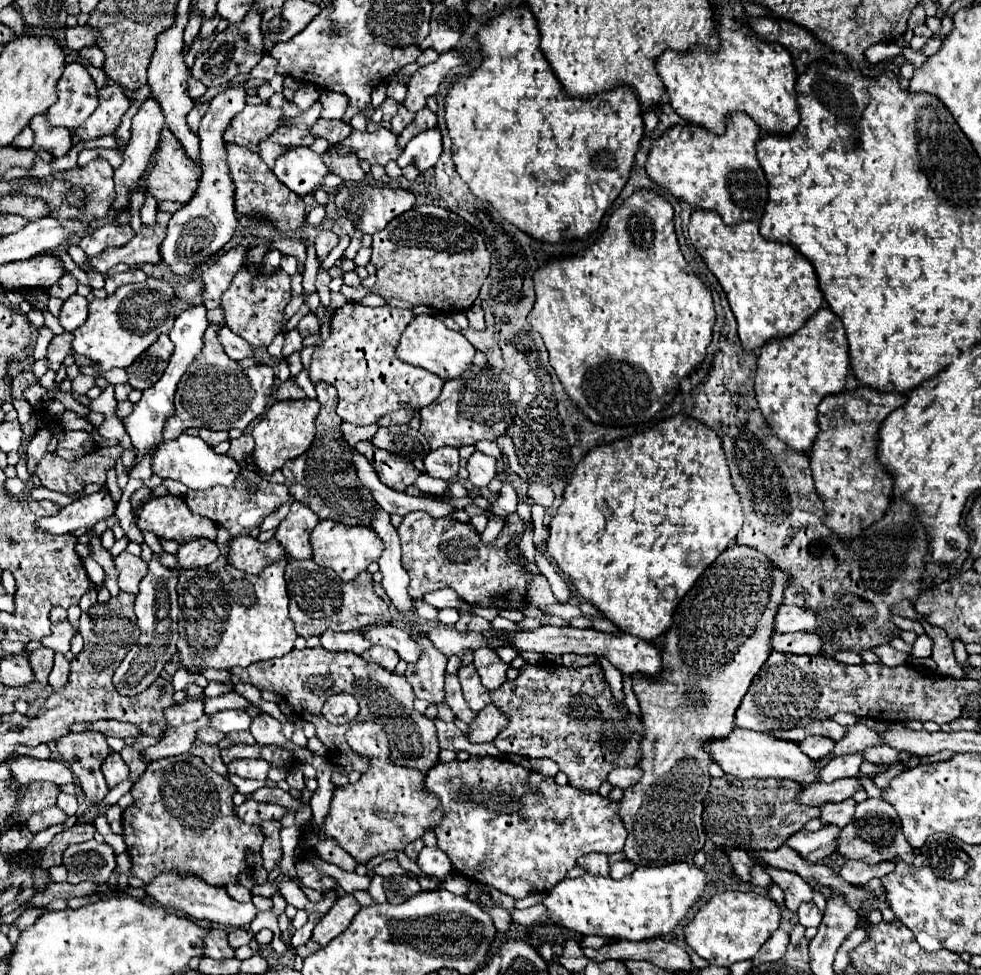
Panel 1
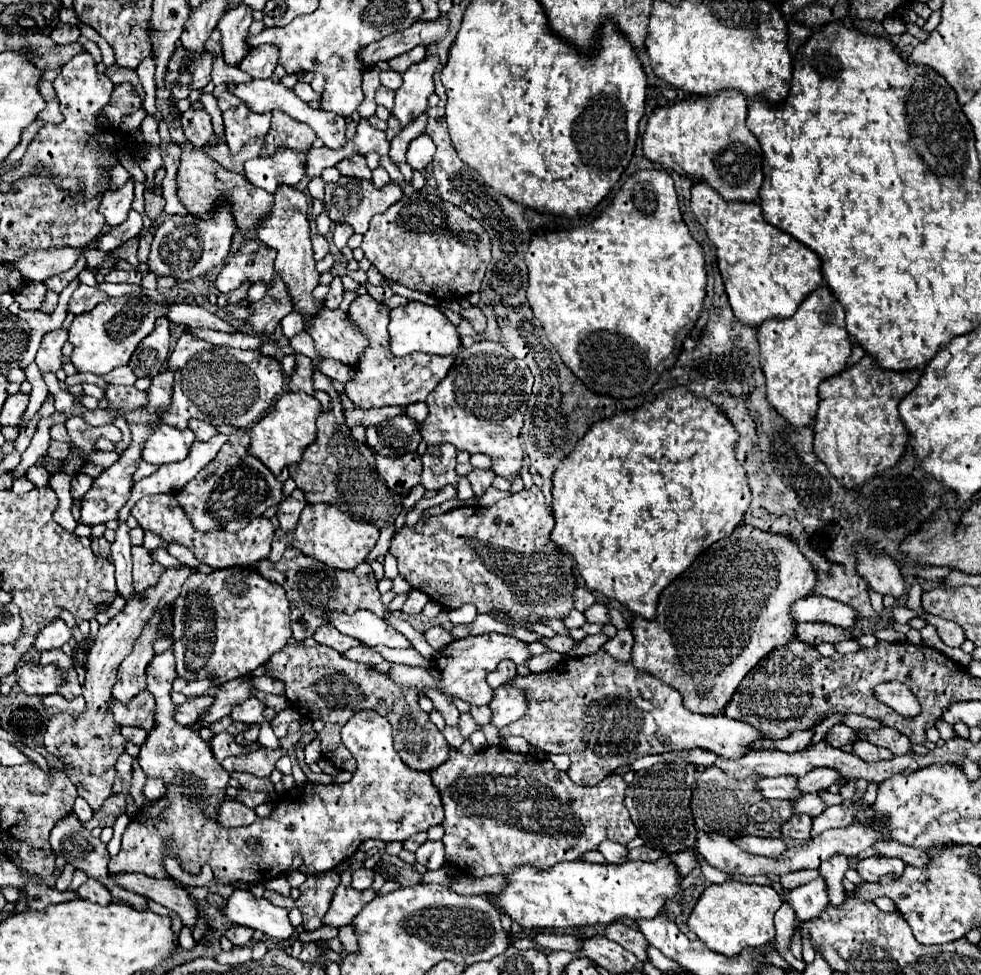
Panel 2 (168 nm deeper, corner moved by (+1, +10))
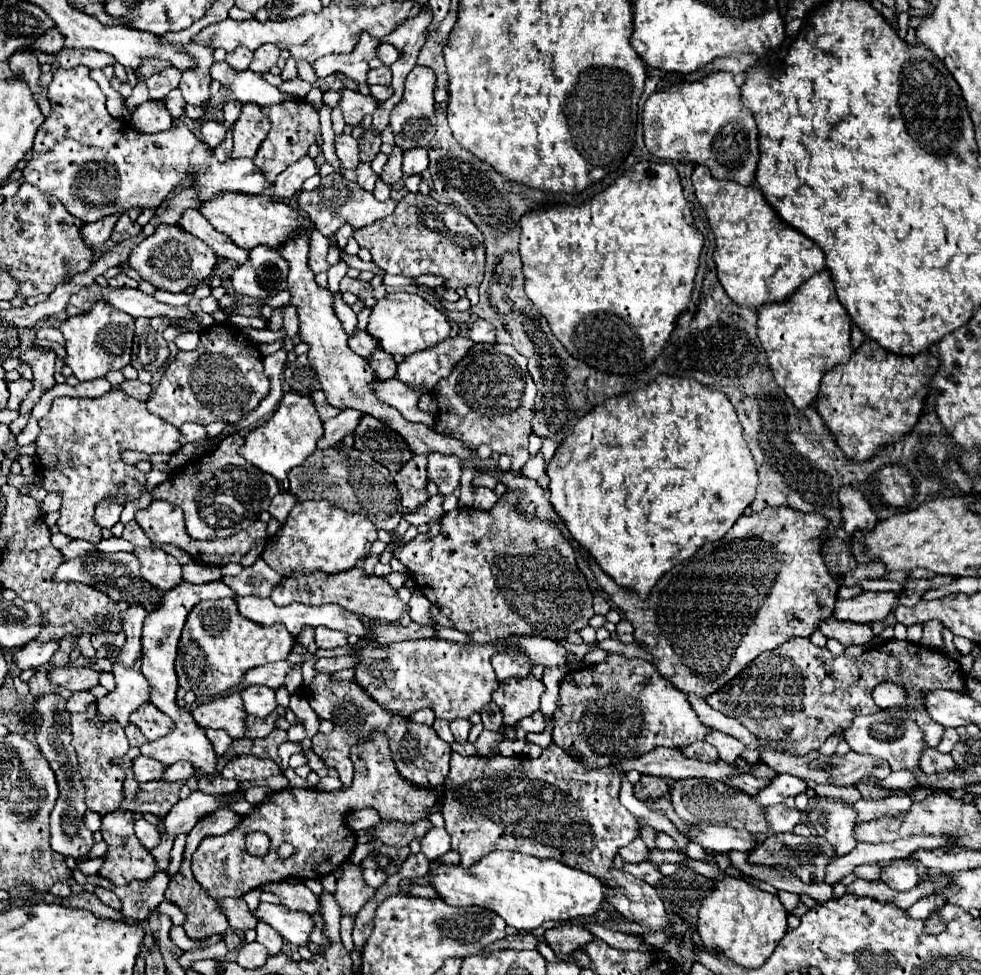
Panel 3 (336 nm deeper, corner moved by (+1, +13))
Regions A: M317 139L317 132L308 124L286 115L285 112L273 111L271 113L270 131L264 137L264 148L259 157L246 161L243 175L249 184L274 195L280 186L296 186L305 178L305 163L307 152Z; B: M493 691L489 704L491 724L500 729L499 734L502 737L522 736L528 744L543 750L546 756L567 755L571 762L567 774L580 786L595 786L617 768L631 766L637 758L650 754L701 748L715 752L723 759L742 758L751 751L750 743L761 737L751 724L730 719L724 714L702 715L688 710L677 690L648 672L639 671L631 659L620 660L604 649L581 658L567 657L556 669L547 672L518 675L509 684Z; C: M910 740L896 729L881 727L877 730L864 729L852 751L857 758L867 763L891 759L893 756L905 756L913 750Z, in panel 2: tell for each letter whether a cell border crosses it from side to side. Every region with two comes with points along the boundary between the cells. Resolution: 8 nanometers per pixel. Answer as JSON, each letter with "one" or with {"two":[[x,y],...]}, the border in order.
{"A":{"two":[[306,153],[284,148],[271,156],[259,157]]},"B":{"two":[[509,684],[511,683],[525,692],[528,707],[521,717],[500,729]]},"C":{"two":[[860,740],[867,740],[885,747],[893,755]]}}

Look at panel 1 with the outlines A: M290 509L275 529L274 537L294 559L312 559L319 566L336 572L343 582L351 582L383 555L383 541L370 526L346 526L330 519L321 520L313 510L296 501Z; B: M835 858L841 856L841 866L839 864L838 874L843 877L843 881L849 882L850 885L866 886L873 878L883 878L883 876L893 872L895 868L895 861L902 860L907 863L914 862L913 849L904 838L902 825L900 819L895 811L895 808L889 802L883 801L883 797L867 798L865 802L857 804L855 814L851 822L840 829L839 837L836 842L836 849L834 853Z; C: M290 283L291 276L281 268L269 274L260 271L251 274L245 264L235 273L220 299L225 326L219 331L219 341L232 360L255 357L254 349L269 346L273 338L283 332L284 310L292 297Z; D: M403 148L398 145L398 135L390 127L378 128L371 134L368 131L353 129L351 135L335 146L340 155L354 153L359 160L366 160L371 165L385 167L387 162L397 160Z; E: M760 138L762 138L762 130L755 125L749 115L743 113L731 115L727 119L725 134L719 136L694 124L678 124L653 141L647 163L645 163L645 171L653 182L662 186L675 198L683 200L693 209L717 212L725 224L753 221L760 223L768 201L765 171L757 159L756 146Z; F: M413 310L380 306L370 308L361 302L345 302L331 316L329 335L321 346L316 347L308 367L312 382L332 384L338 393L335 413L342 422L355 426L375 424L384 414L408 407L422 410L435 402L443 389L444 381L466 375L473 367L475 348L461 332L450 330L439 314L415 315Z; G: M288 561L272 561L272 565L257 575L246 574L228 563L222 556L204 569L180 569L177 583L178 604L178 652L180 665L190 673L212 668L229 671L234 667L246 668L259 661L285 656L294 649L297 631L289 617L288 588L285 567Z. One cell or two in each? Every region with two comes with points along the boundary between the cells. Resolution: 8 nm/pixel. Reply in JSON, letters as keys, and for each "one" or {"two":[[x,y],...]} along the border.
{"A":{"two":[[320,519],[309,535],[312,558]]},"B":{"two":[[842,860],[850,858],[865,862],[894,861]]},"C":{"two":[[225,326],[242,337],[253,349]]},"D":"one","E":"one","F":{"two":[[416,315],[399,335],[394,353],[401,360],[411,365],[423,367],[444,380]]},"G":"one"}

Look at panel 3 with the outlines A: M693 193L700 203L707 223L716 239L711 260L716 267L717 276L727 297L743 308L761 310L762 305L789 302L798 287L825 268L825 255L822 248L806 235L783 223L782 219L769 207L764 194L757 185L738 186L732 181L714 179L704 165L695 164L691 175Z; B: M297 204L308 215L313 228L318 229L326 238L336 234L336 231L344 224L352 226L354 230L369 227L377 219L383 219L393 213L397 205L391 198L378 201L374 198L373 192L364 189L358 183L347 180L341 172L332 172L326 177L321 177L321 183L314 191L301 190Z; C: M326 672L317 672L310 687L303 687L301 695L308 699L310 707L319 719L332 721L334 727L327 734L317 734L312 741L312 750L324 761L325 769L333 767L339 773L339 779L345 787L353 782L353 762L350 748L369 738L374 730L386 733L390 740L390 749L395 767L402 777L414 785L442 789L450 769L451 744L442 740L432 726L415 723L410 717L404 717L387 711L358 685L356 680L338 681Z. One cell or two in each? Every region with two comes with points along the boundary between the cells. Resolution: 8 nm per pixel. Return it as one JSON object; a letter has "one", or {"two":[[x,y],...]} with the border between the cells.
{"A":"one","B":"one","C":"one"}

